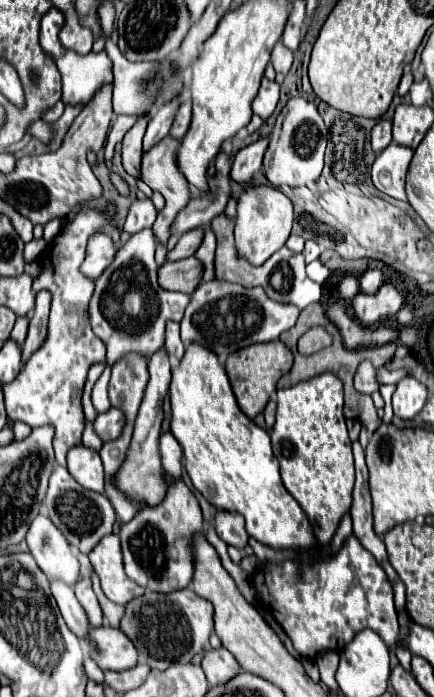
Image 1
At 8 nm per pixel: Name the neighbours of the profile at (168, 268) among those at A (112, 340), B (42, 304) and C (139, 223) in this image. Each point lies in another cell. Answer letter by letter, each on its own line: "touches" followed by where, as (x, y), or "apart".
A: touches (167, 289)
B: apart
C: apart

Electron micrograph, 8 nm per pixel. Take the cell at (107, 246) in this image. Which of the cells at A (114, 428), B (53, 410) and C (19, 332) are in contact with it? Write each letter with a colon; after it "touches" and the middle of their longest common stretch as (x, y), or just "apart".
A: apart
B: touches (85, 253)
C: apart

